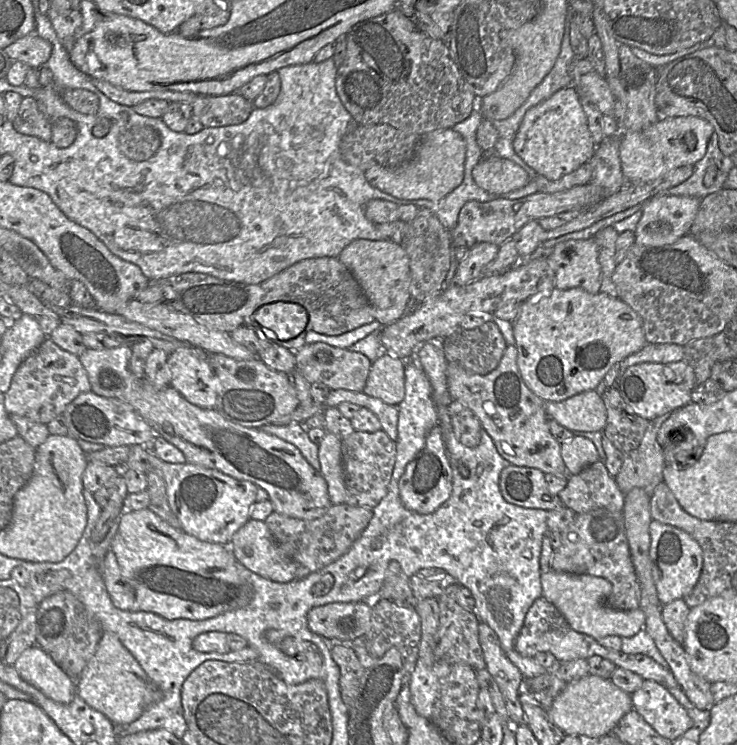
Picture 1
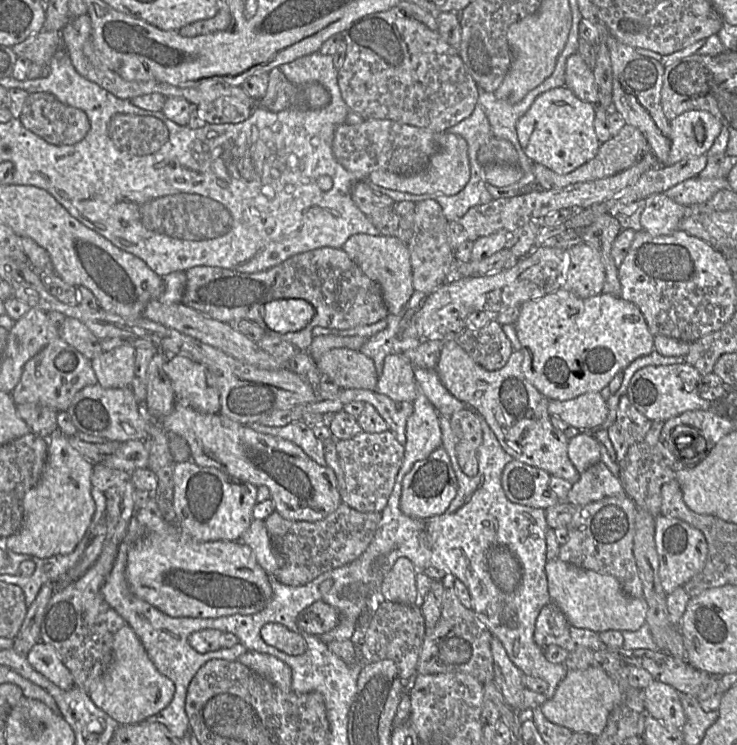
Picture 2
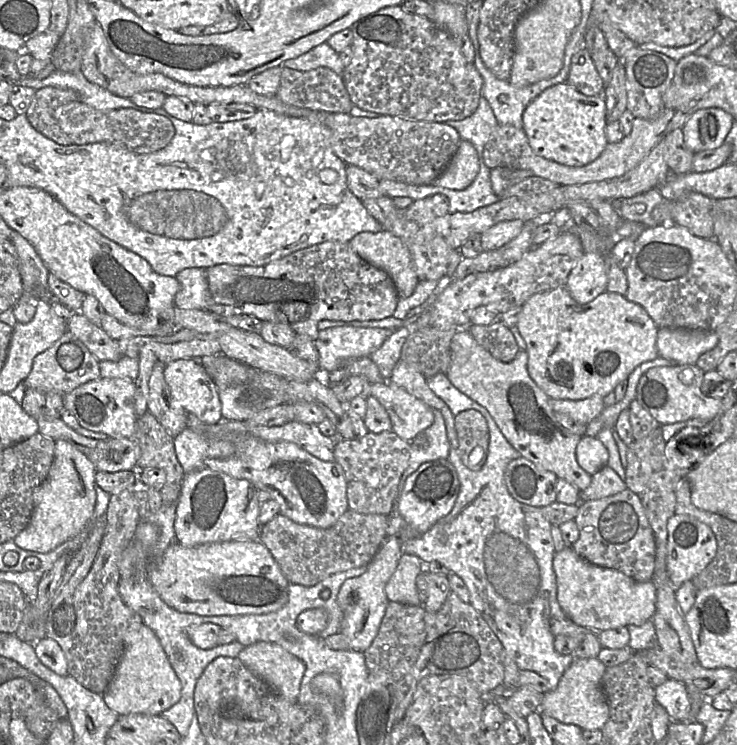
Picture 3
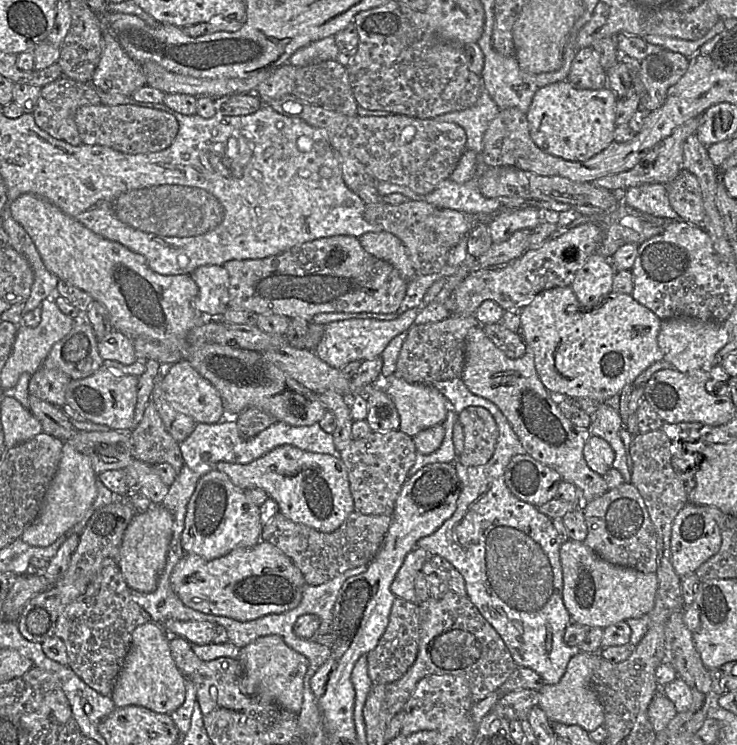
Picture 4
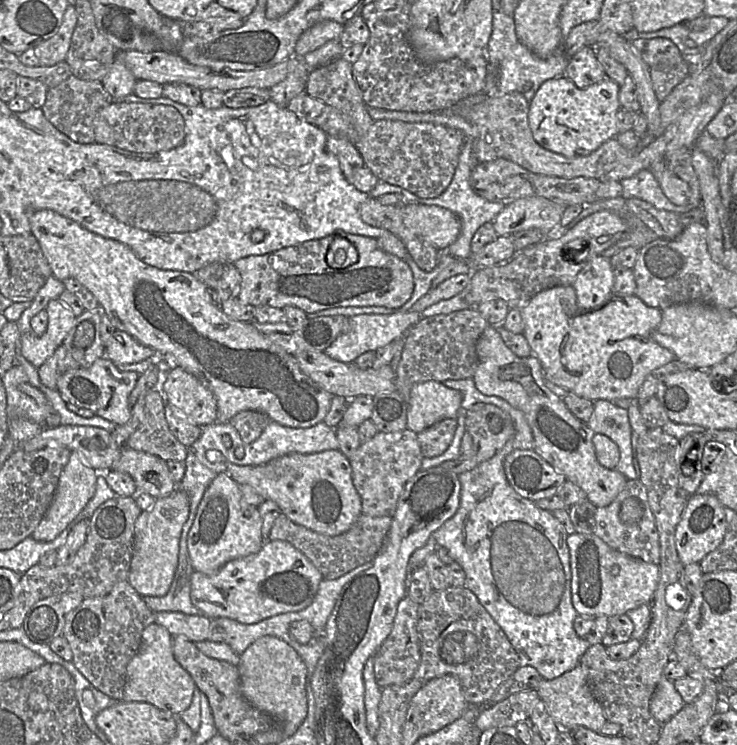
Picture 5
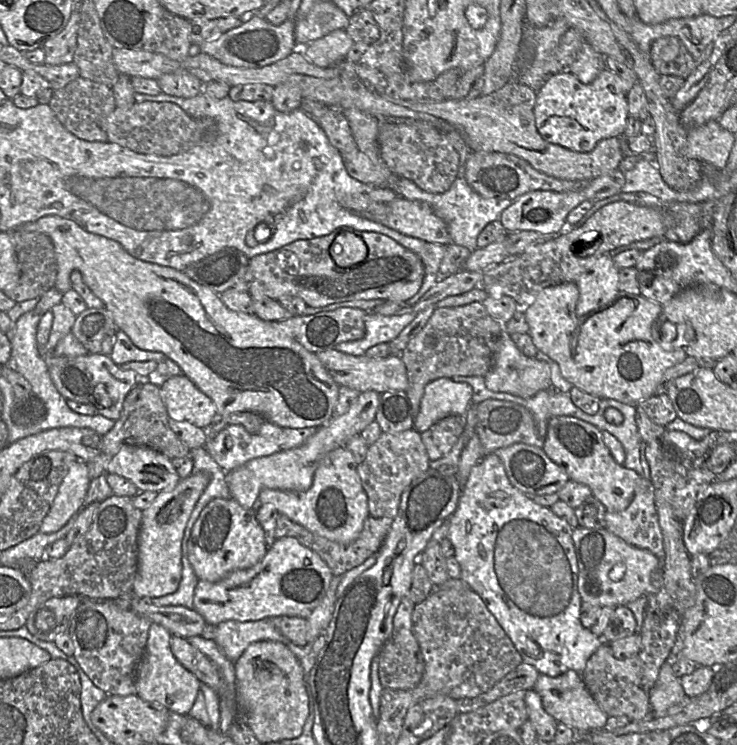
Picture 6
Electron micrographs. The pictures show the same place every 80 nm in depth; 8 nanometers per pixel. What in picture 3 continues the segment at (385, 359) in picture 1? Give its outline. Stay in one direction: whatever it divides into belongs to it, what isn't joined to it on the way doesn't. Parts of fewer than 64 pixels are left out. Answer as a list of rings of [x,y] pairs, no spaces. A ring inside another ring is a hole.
[[[400,359],[394,366],[390,382],[404,388],[409,394],[425,402],[433,410],[438,410],[445,422],[450,445],[458,449],[458,439],[455,430],[454,415],[449,407],[427,385],[427,379],[412,365]]]

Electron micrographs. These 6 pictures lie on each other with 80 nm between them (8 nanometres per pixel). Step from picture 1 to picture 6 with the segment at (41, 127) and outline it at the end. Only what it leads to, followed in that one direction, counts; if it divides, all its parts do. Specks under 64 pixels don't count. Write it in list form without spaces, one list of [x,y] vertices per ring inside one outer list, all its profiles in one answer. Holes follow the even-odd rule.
[[[78,77],[53,91],[48,105],[61,125],[77,138],[90,142],[108,142],[106,120],[115,110],[116,103],[113,91],[107,85]]]

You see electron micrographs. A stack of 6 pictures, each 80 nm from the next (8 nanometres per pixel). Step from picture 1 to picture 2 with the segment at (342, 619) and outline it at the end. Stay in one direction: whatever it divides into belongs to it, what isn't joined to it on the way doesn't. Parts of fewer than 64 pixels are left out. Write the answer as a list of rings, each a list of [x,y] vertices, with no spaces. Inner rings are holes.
[[[318,601],[298,615],[297,625],[306,633],[319,637],[334,629],[339,621],[339,613],[333,606]]]

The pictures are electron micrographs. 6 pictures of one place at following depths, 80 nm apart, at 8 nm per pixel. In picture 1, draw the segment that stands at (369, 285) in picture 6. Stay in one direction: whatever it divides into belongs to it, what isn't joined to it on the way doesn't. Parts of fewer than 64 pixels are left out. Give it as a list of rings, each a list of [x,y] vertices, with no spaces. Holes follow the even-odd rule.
[[[337,257],[301,260],[258,284],[228,281],[198,272],[152,280],[150,284],[161,288],[164,303],[191,316],[209,329],[231,334],[242,325],[258,327],[265,337],[272,340],[268,342],[293,352],[297,352],[306,344],[305,337],[309,331],[330,336],[341,335],[375,320],[374,310],[359,283]],[[277,301],[297,303],[308,312],[309,319],[305,330],[293,339],[279,340],[273,331],[261,327],[253,320],[253,314],[261,306]]]

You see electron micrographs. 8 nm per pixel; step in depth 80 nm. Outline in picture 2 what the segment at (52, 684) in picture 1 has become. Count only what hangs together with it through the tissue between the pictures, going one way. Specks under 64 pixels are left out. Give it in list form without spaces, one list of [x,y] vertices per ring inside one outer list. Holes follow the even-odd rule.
[[[39,641],[26,654],[26,658],[36,671],[59,688],[68,690],[74,686],[71,672],[52,645]]]

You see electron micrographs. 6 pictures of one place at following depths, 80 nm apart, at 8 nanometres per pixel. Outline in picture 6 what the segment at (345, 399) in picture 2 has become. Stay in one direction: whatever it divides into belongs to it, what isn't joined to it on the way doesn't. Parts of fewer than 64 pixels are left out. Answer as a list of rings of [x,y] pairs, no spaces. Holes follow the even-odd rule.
[[[450,378],[429,382],[414,417],[413,429],[421,434],[447,416],[465,415],[471,405],[472,394],[469,384],[454,382]]]

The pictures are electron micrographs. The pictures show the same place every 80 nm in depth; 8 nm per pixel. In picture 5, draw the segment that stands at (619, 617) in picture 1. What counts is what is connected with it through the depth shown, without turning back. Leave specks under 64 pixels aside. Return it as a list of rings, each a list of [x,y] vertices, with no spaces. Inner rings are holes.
[[[573,532],[567,538],[571,567],[571,600],[577,614],[608,618],[651,604],[660,577],[659,566],[608,546],[595,534]]]

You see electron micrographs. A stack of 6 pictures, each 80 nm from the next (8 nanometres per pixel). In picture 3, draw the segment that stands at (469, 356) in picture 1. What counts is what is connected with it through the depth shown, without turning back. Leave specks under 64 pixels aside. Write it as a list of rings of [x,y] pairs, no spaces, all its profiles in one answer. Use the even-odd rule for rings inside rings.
[[[499,320],[489,325],[470,325],[464,331],[469,331],[479,345],[501,362],[511,362],[520,350],[510,329]]]

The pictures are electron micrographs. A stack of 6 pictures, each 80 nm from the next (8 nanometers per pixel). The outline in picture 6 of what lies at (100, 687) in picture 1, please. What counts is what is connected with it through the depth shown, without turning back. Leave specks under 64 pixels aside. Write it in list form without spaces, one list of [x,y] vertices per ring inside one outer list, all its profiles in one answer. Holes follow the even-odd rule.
[[[152,623],[149,628],[147,645],[136,668],[136,695],[151,703],[157,703],[169,711],[187,715],[200,690],[199,679],[182,666],[171,651],[172,635],[163,626]]]

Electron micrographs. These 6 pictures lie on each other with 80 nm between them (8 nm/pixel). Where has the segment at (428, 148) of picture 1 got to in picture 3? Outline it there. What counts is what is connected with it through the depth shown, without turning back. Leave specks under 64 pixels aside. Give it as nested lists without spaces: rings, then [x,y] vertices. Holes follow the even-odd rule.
[[[462,139],[448,167],[432,185],[463,190],[472,183],[478,171],[479,164],[476,149],[469,141]]]

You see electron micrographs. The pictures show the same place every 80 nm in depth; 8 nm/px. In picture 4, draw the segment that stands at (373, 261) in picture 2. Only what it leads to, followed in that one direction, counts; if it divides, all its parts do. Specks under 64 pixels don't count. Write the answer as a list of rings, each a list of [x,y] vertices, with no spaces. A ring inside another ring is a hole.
[[[383,230],[358,239],[366,252],[393,265],[407,283],[417,274],[404,244],[395,235]]]

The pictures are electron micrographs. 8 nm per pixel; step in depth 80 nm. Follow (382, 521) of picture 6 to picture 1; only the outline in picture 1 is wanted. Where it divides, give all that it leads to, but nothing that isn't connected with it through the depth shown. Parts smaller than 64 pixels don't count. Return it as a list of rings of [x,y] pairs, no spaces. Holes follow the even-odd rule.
[[[348,504],[332,505],[317,519],[301,520],[273,512],[264,520],[284,552],[298,565],[296,579],[321,570],[344,555],[372,519],[372,509]]]

